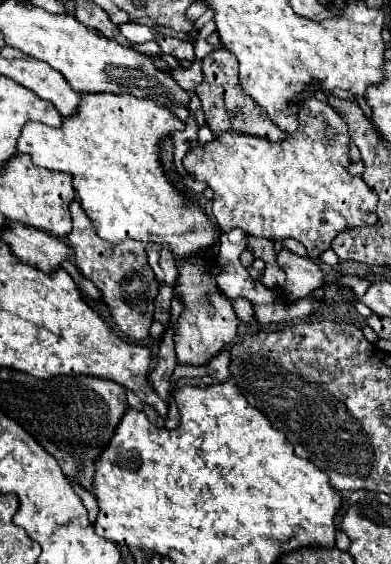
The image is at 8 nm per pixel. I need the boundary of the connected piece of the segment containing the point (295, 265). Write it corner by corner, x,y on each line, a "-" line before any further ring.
281,250
281,254
277,256
277,264
287,274
285,296
289,300
305,298
311,292
327,286
325,272
311,258
301,258
301,256
293,254
293,252

